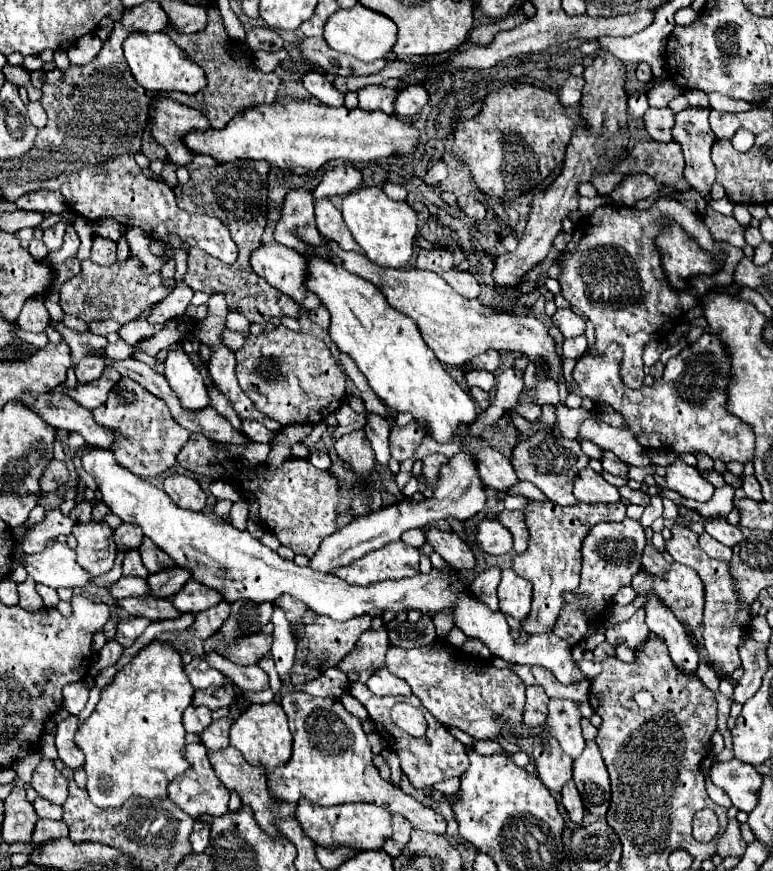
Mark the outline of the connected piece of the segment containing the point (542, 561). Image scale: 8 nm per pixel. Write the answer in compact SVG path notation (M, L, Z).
M528 498L528 506L524 508L526 526L530 530L528 548L522 554L512 558L512 570L518 576L524 576L534 584L534 600L532 612L522 622L522 630L528 634L548 632L558 618L558 612L564 604L562 592L572 592L580 584L580 568L582 568L582 538L586 532L598 522L616 522L626 518L626 506L622 502L614 504L574 504L574 506L558 506L550 500L534 502Z

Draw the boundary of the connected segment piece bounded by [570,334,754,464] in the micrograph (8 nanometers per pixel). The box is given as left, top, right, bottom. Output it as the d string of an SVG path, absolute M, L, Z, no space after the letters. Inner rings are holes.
M702 334L694 344L688 344L678 356L674 356L664 374L654 380L652 386L638 390L628 388L620 378L622 364L620 344L610 344L602 356L584 354L578 358L572 378L576 382L570 392L580 398L590 398L596 406L608 404L614 412L624 416L624 424L634 430L638 444L646 450L664 448L676 454L708 454L712 460L750 462L754 454L754 432L746 428L736 416L726 412L726 372L730 372L730 360L724 352L724 344L718 336Z

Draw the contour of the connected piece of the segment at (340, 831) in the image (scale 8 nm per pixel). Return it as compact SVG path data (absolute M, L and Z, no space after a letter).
M302 798L298 800L296 818L302 824L304 832L310 834L312 840L316 840L320 846L336 848L336 846L352 846L360 850L372 850L382 848L384 838L390 836L392 816L386 808L374 806L374 804L342 804L342 806L316 806L310 800Z

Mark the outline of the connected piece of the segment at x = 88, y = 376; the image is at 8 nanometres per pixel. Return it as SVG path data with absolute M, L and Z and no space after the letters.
M94 352L94 354L86 354L74 368L76 372L76 378L78 382L90 382L90 380L96 380L102 370L104 370L104 356L100 352Z

